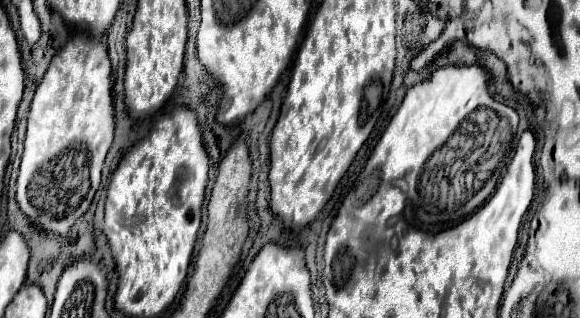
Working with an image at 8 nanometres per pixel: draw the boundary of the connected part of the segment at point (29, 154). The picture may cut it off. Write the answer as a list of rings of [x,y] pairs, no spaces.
[[[74,36],[68,44],[52,58],[42,82],[32,98],[32,108],[28,114],[28,130],[24,142],[24,154],[18,170],[16,182],[16,202],[26,218],[56,236],[68,236],[74,222],[90,208],[92,198],[98,190],[104,158],[114,136],[114,106],[112,92],[108,90],[110,60],[104,44],[94,36]]]

